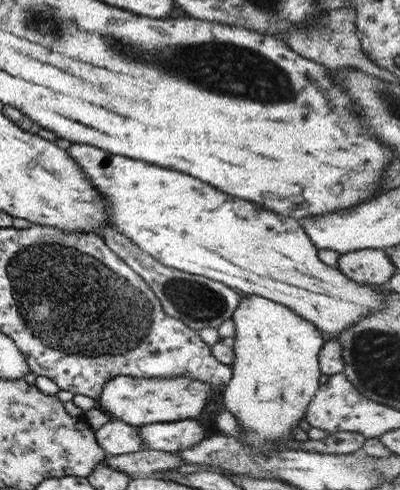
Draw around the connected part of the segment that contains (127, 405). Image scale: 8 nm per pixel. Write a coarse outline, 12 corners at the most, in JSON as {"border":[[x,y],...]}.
{"border":[[113,376],[95,406],[139,428],[197,418],[213,384]]}

